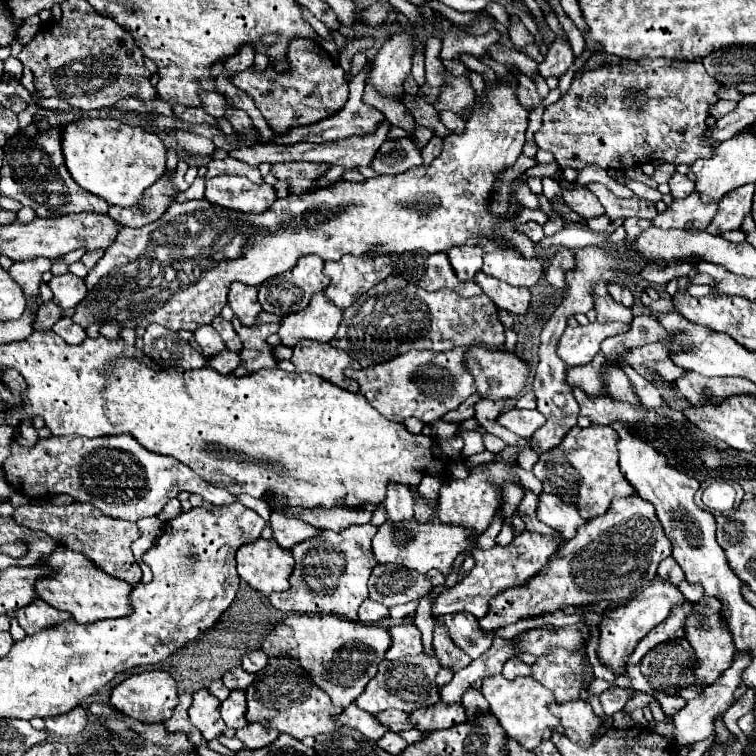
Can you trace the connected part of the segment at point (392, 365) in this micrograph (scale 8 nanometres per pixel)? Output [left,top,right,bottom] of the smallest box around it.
[351,348,475,424]

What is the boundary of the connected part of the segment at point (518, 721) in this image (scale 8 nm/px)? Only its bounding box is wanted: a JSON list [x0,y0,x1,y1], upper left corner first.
[481,674,559,750]

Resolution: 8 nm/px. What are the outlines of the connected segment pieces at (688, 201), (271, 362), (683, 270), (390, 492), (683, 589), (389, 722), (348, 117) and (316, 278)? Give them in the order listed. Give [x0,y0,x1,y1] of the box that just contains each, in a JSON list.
[[651,190,717,230],[231,318,279,372],[641,262,695,285],[385,484,413,522],[677,580,703,602],[377,710,417,732],[277,60,385,144],[259,256,329,316]]

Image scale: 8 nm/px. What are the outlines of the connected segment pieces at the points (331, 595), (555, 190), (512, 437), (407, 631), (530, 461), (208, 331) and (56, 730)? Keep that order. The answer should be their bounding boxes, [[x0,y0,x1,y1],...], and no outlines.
[[269,526,377,620],[541,177,562,201],[475,400,521,444],[385,624,423,660],[519,446,539,470],[195,326,225,358],[45,706,87,736]]

